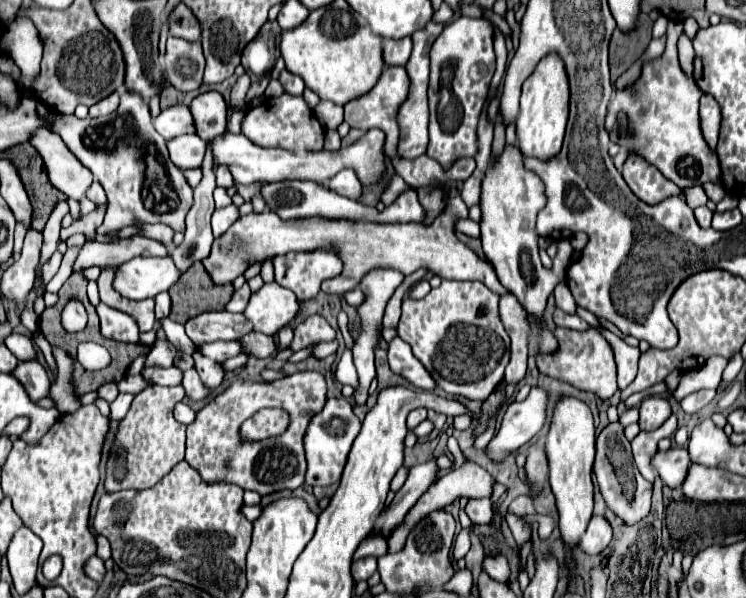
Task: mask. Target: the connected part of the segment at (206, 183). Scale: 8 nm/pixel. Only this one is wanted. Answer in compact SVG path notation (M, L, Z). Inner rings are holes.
M209 142L205 157L201 165L203 177L201 183L195 187L195 203L187 215L187 231L181 245L173 247L171 259L175 267L185 273L193 261L203 261L209 255L213 233L209 219L215 211L213 203L213 189L215 189L215 173L213 173L213 159Z

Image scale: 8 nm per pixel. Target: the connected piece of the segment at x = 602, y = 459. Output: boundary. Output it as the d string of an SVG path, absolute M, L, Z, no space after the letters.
M619 423L607 425L599 437L597 437L597 457L595 457L595 477L599 483L599 491L607 503L607 507L625 523L625 525L635 525L641 519L645 519L651 511L651 489L653 485L641 477L641 473L635 467L631 445L627 437L623 435L623 427Z

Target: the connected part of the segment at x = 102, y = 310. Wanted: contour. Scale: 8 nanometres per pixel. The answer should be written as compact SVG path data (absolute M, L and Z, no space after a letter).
M99 303L97 315L101 319L101 333L115 341L127 341L127 343L141 343L137 323L129 319L125 313L107 307L105 303Z

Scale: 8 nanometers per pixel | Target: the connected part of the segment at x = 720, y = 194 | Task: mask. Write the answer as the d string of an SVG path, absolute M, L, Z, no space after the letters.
M707 182L702 184L707 197L715 203L718 203L725 196L725 189L719 185L712 182Z

